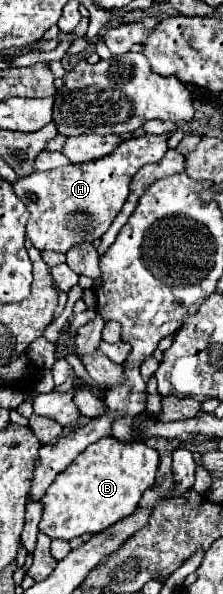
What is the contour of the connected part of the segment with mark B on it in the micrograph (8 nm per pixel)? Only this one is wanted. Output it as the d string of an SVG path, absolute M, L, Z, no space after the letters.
M103 437L77 455L77 459L61 471L49 485L43 501L43 519L39 531L51 539L73 539L85 533L101 533L113 523L129 517L141 495L153 487L159 467L159 453L143 441L121 445L115 437Z

